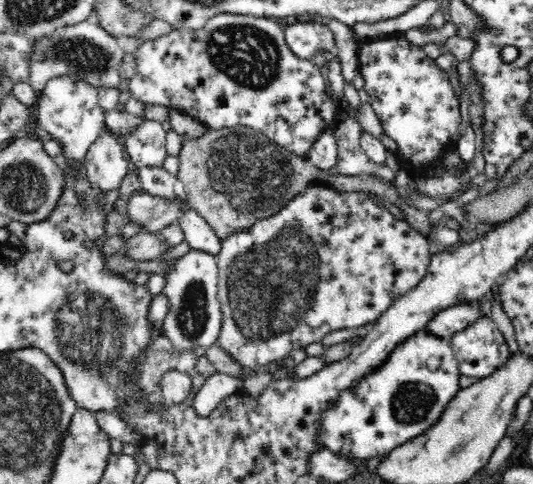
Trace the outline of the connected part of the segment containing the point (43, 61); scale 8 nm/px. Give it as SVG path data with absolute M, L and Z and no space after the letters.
M95 21L81 22L75 27L68 27L58 31L53 38L41 40L33 50L33 64L31 64L30 85L35 91L42 92L49 79L69 73L73 77L88 80L94 86L111 86L117 88L119 79L119 66L125 54L119 38L109 34Z

